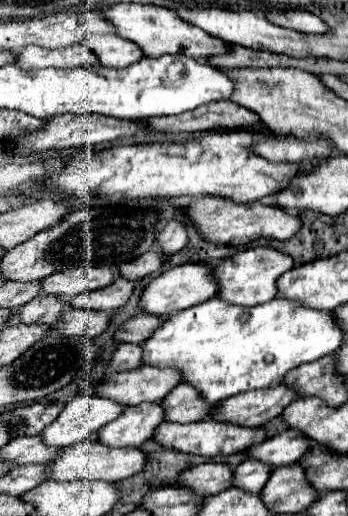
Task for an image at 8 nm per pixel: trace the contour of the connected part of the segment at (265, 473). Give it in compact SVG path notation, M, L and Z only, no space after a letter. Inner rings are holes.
M244 460L242 464L238 464L234 468L234 478L232 478L232 486L234 488L240 488L244 492L250 492L250 494L258 494L268 476L270 476L270 466L262 464L262 462L256 462L256 460Z

